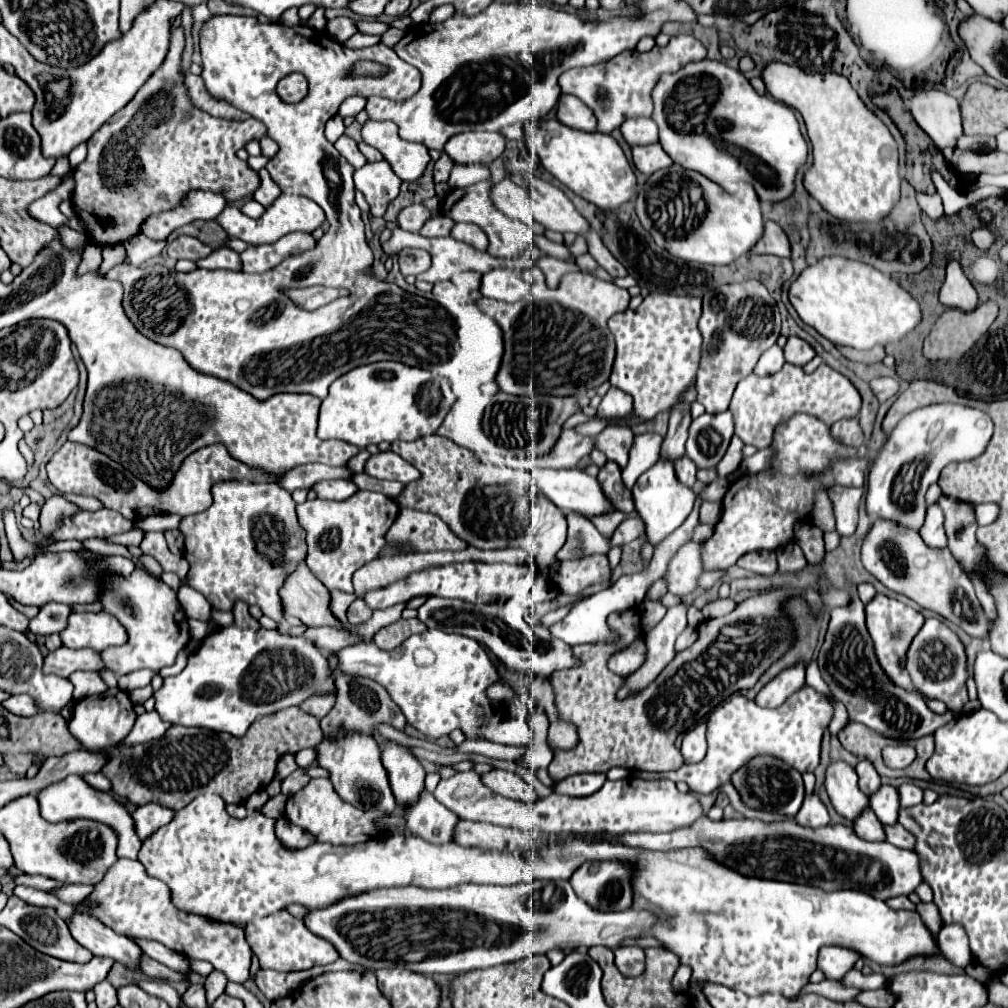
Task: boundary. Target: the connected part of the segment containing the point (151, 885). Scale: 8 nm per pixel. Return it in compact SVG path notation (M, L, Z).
M119 859L105 873L103 881L93 885L93 893L87 895L79 905L75 905L75 911L91 913L91 917L99 919L103 925L111 927L119 935L157 941L177 953L187 955L189 959L209 961L217 971L225 973L229 981L243 983L249 979L253 953L245 941L243 927L233 923L217 923L203 915L187 915L185 911L179 911L171 903L171 889L163 885L163 881L147 877L147 871L139 861Z

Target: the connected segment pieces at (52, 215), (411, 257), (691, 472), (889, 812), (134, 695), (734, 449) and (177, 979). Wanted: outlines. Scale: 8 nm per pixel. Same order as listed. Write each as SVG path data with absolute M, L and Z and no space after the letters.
M67 179L67 181L63 181L55 191L51 191L51 193L47 193L45 197L41 197L39 201L31 203L31 205L29 205L29 213L31 213L35 219L45 221L45 223L49 223L49 225L53 225L53 227L59 227L59 225L67 223L69 227L73 227L73 229L77 229L77 231L83 233L85 229L83 229L83 225L79 223L79 219L67 219L67 217L59 211L59 203L61 203L63 199L69 199L69 197L71 197L71 191L73 191L73 179Z
M401 249L397 253L399 257L399 267L401 267L401 273L407 277L407 275L419 275L423 271L429 269L431 265L431 257L427 251L423 249Z
M683 457L683 459L679 459L675 463L675 475L677 475L677 479L685 487L689 487L689 489L693 489L695 481L697 481L697 475L695 473L697 473L697 467L695 467L695 463L689 457Z
M881 785L881 789L869 797L869 807L875 811L883 825L895 825L901 807L899 791L891 785Z
M147 685L147 687L141 687L141 689L135 689L135 691L131 691L129 693L129 697L131 697L131 701L133 703L139 703L139 705L143 705L149 697L153 695L153 689L151 689L151 685Z
M733 435L731 445L729 445L725 457L723 457L721 463L717 465L717 475L719 475L719 477L727 477L729 473L733 473L733 471L741 465L741 459L743 459L741 449L743 449L743 441L739 441L739 437Z
M147 955L141 959L141 971L143 971L147 977L151 977L151 979L161 979L161 981L169 981L169 983L181 983L181 981L187 979L187 975L177 973L177 971L173 971L173 969L167 969L165 965L153 961L153 959L147 957Z

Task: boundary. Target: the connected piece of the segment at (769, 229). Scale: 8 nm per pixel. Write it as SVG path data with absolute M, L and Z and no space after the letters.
M765 221L763 239L751 249L755 255L777 255L791 257L791 243L787 241L787 233L783 233L781 225L775 221Z

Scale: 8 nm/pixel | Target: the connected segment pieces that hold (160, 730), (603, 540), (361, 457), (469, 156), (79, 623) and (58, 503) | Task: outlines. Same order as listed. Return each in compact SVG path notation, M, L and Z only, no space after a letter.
M157 711L143 713L143 715L137 717L135 727L131 729L131 733L129 733L119 745L137 745L137 743L155 741L155 739L163 737L163 733L165 733L169 727L171 727L171 723L163 721Z
M569 513L567 523L569 523L567 543L555 555L557 561L577 559L577 557L595 555L595 553L609 555L611 537L605 537L603 533L599 533L589 519L581 517L581 515L575 515L575 513Z
M361 449L355 457L351 457L351 461L347 461L347 467L349 467L353 473L361 473L361 471L363 471L363 465L365 465L365 461L367 461L367 457L369 457L369 451Z
M459 133L451 137L445 145L445 153L455 163L475 163L475 161L495 161L505 149L505 137L501 133Z
M71 613L67 619L67 629L59 633L61 643L71 649L89 647L97 653L107 649L109 645L123 645L127 641L127 633L123 625L109 613Z
M49 499L43 505L39 523L41 523L41 533L49 537L49 533L55 533L55 525L59 525L59 521L63 517L71 517L71 513L77 513L79 507L75 503L69 503L65 499Z

